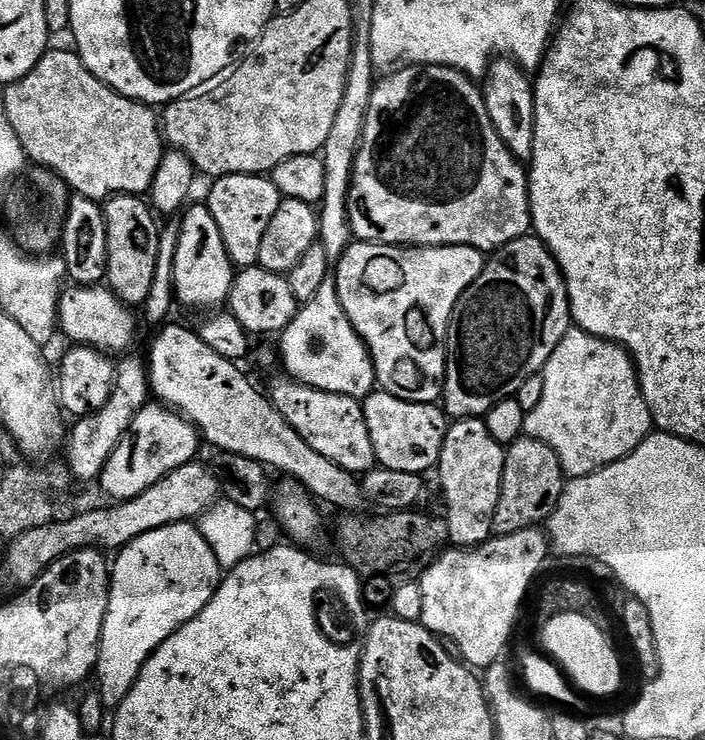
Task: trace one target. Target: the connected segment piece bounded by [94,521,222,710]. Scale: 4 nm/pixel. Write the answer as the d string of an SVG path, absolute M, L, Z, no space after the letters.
M184 521L182 523L172 523L170 526L159 527L158 530L152 530L149 534L140 535L138 539L130 543L124 549L117 553L117 560L113 561L111 575L111 586L108 592L108 606L106 618L103 622L102 638L99 646L99 661L96 663L96 670L94 673L95 679L98 678L98 688L96 688L97 695L102 698L102 702L107 709L114 710L118 708L124 700L129 690L133 688L134 682L137 680L138 674L141 672L142 666L145 662L156 652L158 646L166 640L166 638L173 636L181 626L186 622L192 621L209 603L212 601L213 594L215 594L220 586L222 579L222 569L213 552L213 548L209 546L207 540L203 538L200 529L193 523Z

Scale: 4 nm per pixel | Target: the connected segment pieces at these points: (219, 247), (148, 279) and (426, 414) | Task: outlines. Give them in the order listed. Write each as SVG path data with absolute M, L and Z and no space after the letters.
M207 205L193 206L183 213L185 216L180 220L180 238L173 268L176 298L181 305L184 303L188 308L216 310L227 301L232 292L236 267L229 257L221 231Z
M109 197L103 209L108 242L107 285L123 304L143 306L146 298L150 298L150 286L156 272L161 231L159 221L157 224L153 209L143 197Z
M377 390L365 398L362 407L379 467L428 474L431 468L433 471L439 465L450 427L449 417L439 403L406 402L402 398L394 398L394 394Z

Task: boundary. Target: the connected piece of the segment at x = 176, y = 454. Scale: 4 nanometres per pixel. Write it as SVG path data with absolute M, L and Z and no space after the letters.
M149 402L134 422L130 422L130 430L126 430L122 442L118 442L114 454L110 454L100 472L99 487L104 487L105 494L113 496L111 499L116 502L134 498L166 474L193 463L200 444L202 437L190 421L159 402Z

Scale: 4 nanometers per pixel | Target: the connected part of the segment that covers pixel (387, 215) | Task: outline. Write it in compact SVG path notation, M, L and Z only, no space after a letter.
M433 64L404 66L385 76L388 76L385 80L384 77L377 79L376 88L372 91L360 150L356 155L356 165L352 167L352 189L348 191L348 221L352 223L353 237L357 241L370 244L422 248L441 248L443 244L465 244L482 253L492 254L498 248L505 248L519 236L529 235L532 228L532 203L528 197L528 172L525 165L504 145L498 130L494 130L494 122L490 122L484 94L478 87L477 81L473 77L463 76L453 68L443 68Z

